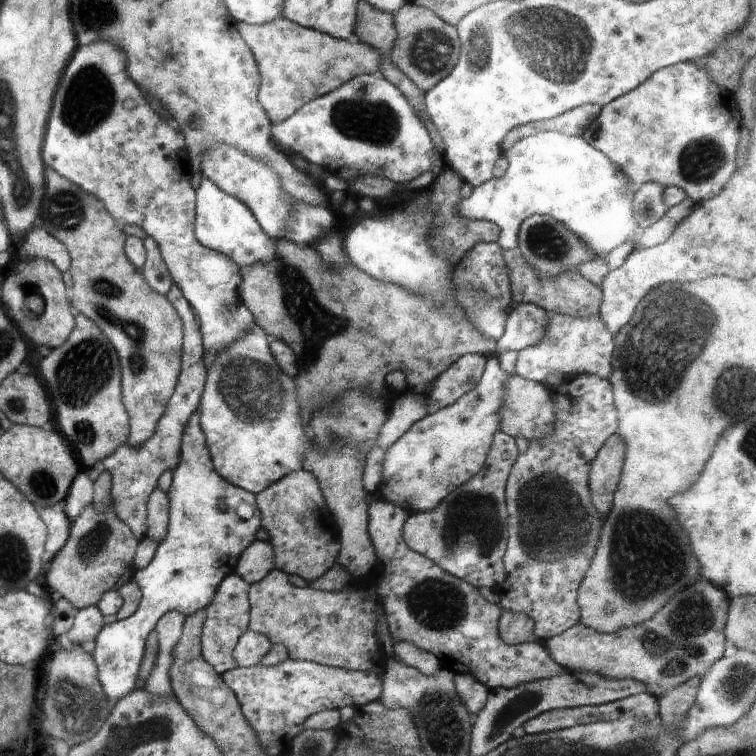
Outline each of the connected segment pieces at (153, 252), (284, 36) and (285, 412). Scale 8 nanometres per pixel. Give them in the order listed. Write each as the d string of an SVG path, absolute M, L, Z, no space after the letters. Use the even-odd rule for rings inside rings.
M144 238L144 248L146 248L146 260L143 264L142 275L146 284L158 292L158 294L167 295L170 287L174 284L166 262L162 260L160 248L156 248L156 244L152 242L152 238Z
M278 18L270 24L255 24L254 26L238 24L238 30L242 38L246 40L248 48L254 52L254 58L260 70L258 102L274 124L282 122L286 116L292 116L308 100L320 94L325 95L326 92L342 86L356 74L368 74L368 72L378 70L376 50L368 48L366 44L352 44L346 40L336 40L332 36L324 36L320 32L292 24L284 18ZM292 68L300 68L300 70L292 72Z
M256 332L242 336L236 344L218 352L218 356L208 368L203 393L199 400L200 420L198 422L206 438L212 466L224 480L248 492L258 494L266 490L266 486L270 486L272 482L278 482L284 474L298 472L302 462L300 452L302 450L306 452L304 444L311 436L300 426L294 392L296 392L294 378L284 376L284 372L276 368L276 362L272 360L268 352L266 338L258 336Z

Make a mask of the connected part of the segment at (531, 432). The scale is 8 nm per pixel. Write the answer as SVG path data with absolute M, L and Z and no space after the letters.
M517 374L510 375L508 380L504 380L504 384L506 384L506 396L500 408L500 431L514 438L524 438L526 442L550 434L554 430L554 414L545 385L526 380Z

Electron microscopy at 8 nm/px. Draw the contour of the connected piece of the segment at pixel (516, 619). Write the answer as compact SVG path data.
M502 609L498 630L500 638L507 645L517 645L538 641L534 636L534 622L524 613Z

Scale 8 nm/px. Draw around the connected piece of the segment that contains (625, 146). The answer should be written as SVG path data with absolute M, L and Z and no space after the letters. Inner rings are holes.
M682 62L682 64L676 64L676 66L672 66L672 68L661 68L659 71L654 72L650 78L642 82L640 86L628 92L628 94L623 94L612 100L612 102L605 104L601 107L600 114L598 114L597 118L594 118L594 120L582 130L581 137L586 144L603 152L610 160L614 160L616 164L620 165L620 168L622 168L634 182L638 182L639 186L644 184L644 182L648 182L648 180L654 180L654 182L658 182L658 184L662 184L662 186L666 187L678 186L678 188L682 188L682 190L688 194L688 198L690 198L692 202L702 202L702 200L706 200L706 198L716 196L716 194L728 184L730 174L736 170L734 158L736 158L736 148L738 148L738 132L740 132L740 112L738 112L738 108L736 108L734 98L732 98L728 92L720 90L716 84L712 84L704 68L698 68L698 66L692 64L692 62Z

